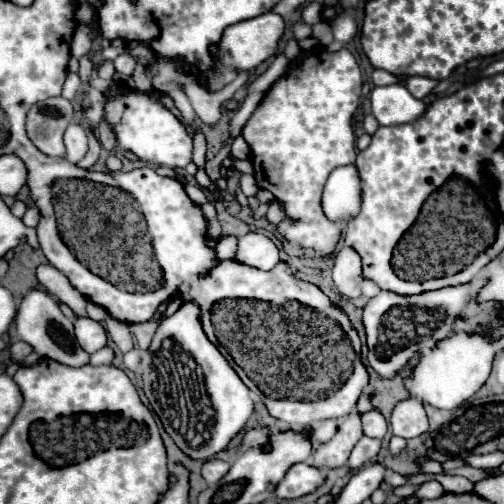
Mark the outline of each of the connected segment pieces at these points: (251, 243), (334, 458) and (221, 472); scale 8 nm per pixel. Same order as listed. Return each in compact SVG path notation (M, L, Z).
M249 232L239 238L233 260L259 270L271 270L279 262L279 250L265 234Z
M351 412L349 416L339 420L335 436L327 444L321 444L317 448L309 462L313 466L317 466L317 468L323 468L323 466L329 466L329 468L345 466L351 450L361 440L361 436L363 436L363 430L361 430L359 412Z
M209 458L207 462L203 462L203 468L201 468L201 474L207 480L207 484L219 482L227 472L229 472L229 462L219 458Z

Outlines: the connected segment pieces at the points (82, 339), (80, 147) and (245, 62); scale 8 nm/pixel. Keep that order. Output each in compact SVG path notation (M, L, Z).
M77 318L75 320L75 338L77 338L79 346L89 354L101 350L107 344L105 328L91 318Z
M69 124L65 130L65 146L67 146L67 160L77 164L87 154L87 132L79 124Z
M273 12L255 16L251 20L245 20L245 22L239 22L239 24L225 28L221 42L211 46L211 56L215 58L215 66L237 68L239 72L247 72L247 70L257 68L261 62L265 62L267 58L271 58L277 52L283 30L285 30L283 18Z

